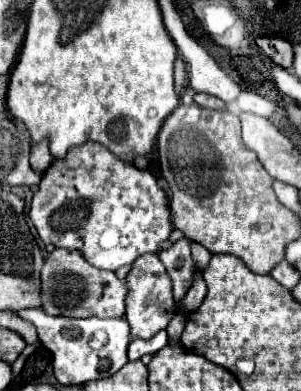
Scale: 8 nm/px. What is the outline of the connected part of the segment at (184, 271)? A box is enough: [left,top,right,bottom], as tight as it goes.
[158,240,194,304]

